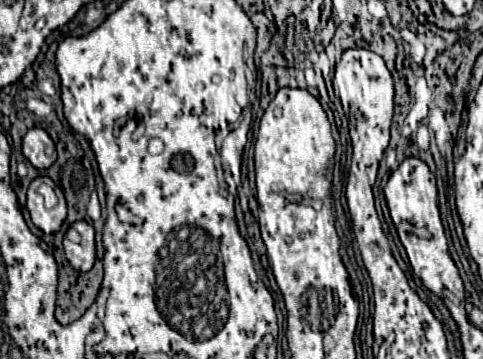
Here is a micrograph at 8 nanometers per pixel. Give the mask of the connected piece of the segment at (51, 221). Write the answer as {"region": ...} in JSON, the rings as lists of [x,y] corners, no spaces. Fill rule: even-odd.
{"region":[[[35,180],[35,182],[29,186],[29,190],[27,190],[27,210],[29,210],[29,214],[31,214],[33,224],[35,224],[39,230],[43,230],[45,234],[53,234],[53,232],[57,232],[57,230],[61,228],[61,224],[63,224],[63,220],[65,220],[65,216],[67,216],[65,198],[63,198],[63,194],[61,194],[61,190],[59,190],[59,194],[57,194],[57,196],[59,196],[57,206],[51,208],[51,210],[47,210],[47,208],[43,206],[43,196],[37,192],[37,182],[39,182],[39,180]]]}

